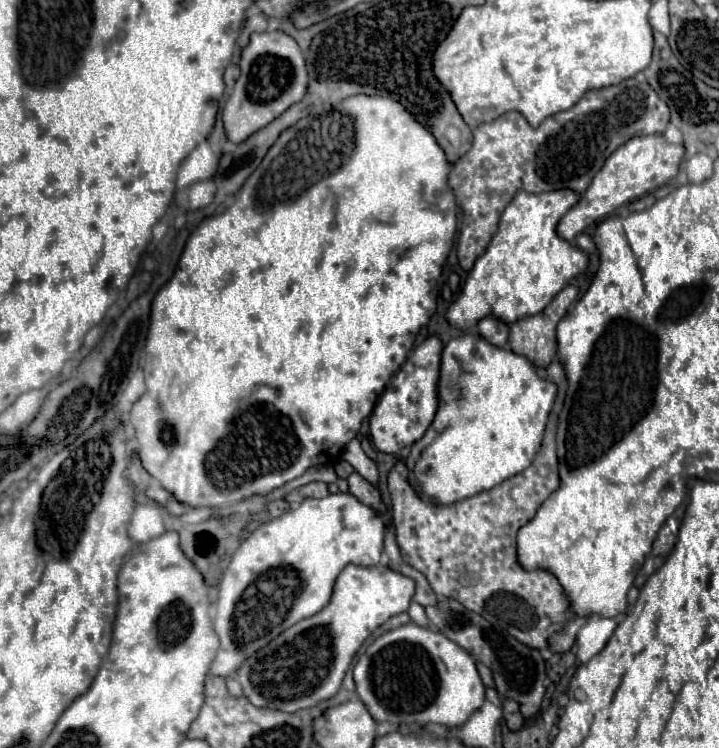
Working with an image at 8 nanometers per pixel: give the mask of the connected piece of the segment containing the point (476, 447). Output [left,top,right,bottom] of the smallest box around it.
[414,333,556,505]

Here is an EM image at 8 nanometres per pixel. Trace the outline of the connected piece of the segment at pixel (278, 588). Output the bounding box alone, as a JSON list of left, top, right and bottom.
[212,493,388,677]

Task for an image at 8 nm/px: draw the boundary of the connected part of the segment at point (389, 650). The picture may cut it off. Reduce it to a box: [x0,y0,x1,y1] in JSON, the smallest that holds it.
[354,621,486,727]

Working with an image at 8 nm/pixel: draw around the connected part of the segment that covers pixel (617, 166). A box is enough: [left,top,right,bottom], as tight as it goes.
[558,133,684,241]

